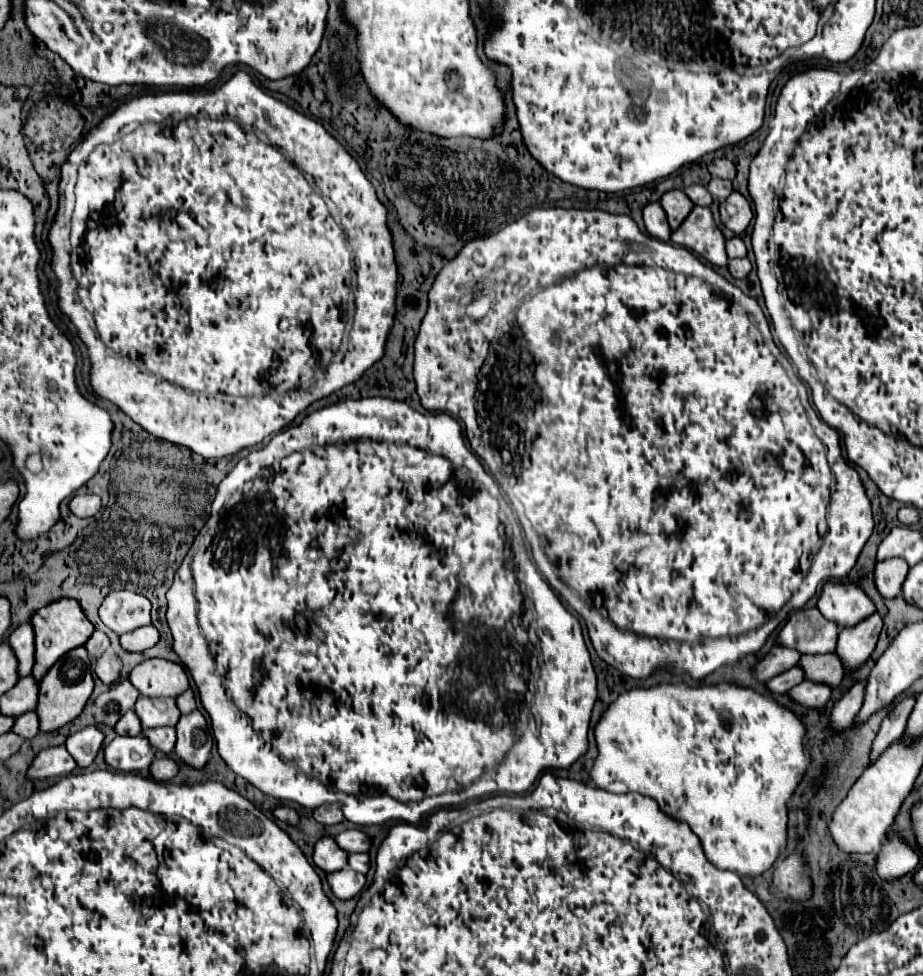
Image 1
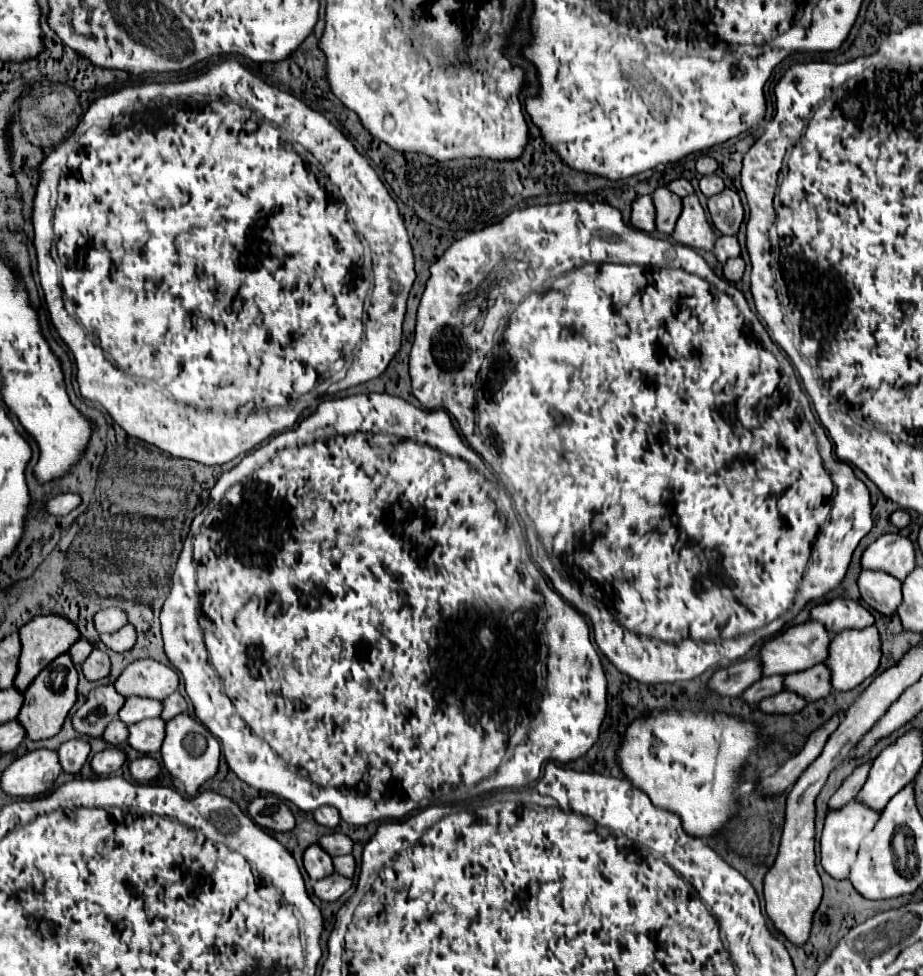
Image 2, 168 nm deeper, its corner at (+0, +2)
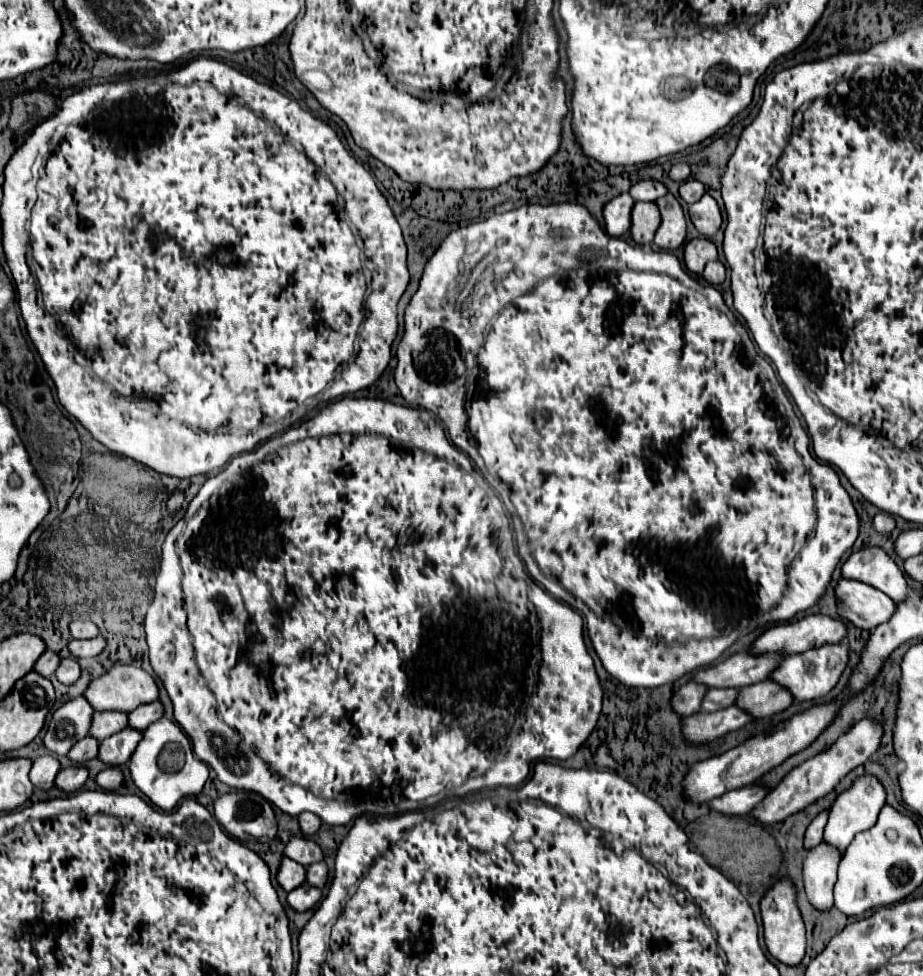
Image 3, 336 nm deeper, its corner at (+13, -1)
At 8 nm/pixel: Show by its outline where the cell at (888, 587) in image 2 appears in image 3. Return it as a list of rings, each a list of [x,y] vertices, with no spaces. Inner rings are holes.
[[[841,579],[835,595],[839,617],[847,623],[853,623],[857,629],[871,631],[877,625],[889,621],[895,611],[895,603],[891,603],[885,593],[859,581]]]

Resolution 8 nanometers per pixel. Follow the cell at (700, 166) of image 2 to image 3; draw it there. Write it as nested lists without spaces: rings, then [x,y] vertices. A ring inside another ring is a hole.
[[[677,163],[677,165],[673,165],[671,171],[669,171],[669,177],[671,177],[673,181],[685,181],[689,175],[691,175],[691,169],[689,169],[687,163]]]

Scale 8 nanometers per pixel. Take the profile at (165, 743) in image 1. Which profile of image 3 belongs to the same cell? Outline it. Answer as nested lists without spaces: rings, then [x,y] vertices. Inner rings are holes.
[[[123,729],[117,735],[111,735],[109,739],[99,743],[99,759],[107,765],[119,767],[125,765],[129,761],[129,757],[133,755],[137,743],[141,741],[141,731],[133,731],[133,729]]]

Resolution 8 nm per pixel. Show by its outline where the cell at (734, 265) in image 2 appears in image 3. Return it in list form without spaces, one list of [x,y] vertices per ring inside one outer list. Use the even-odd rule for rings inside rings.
[[[711,261],[711,263],[705,265],[703,279],[705,279],[707,283],[711,283],[711,285],[719,285],[719,283],[725,281],[725,275],[727,275],[727,271],[725,271],[725,267],[723,267],[721,261]]]

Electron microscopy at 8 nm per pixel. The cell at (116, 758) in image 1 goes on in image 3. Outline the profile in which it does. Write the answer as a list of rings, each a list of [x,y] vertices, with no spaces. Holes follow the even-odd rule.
[[[73,765],[57,773],[55,787],[63,793],[75,793],[79,791],[79,787],[83,787],[85,779],[87,779],[87,769],[83,765]]]

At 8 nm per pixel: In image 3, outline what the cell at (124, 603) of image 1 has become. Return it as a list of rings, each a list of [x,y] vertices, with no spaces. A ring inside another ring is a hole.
[[[85,619],[85,621],[71,621],[69,623],[69,631],[71,631],[71,637],[73,639],[93,639],[99,635],[99,629],[93,621]]]

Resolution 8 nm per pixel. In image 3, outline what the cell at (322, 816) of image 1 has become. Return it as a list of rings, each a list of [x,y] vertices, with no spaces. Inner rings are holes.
[[[301,813],[299,815],[299,827],[301,827],[301,831],[305,835],[313,835],[321,827],[321,819],[317,815],[313,815],[313,813]]]

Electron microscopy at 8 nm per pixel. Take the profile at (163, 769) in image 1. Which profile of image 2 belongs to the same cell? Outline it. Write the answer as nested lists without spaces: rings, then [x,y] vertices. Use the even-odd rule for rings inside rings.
[[[142,756],[142,758],[136,758],[130,762],[130,772],[132,772],[134,780],[150,782],[160,774],[160,764],[150,756]]]

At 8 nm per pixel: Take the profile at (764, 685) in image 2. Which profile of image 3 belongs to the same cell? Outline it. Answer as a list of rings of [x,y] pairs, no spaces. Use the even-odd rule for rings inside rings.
[[[709,689],[701,701],[701,711],[719,711],[733,705],[737,689]]]

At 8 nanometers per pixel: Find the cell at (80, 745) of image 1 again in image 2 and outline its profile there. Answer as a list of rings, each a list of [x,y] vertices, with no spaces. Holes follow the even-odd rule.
[[[84,738],[68,740],[68,742],[64,742],[64,744],[58,748],[58,756],[60,756],[62,770],[72,772],[72,774],[80,772],[80,768],[82,768],[84,762],[88,760],[88,754],[90,754],[90,744],[88,744],[88,740],[84,740]]]

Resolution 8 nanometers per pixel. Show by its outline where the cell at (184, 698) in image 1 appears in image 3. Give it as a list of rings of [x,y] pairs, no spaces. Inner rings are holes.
[[[159,701],[145,703],[129,713],[129,727],[137,731],[145,731],[151,723],[159,721],[161,717],[163,717],[163,705]]]

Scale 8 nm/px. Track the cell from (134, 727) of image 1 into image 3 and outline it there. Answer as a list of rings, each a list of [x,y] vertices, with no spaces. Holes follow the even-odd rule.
[[[85,737],[85,739],[77,741],[77,743],[71,747],[71,751],[67,753],[67,757],[69,757],[75,765],[85,765],[87,761],[91,761],[91,759],[97,757],[97,751],[99,751],[97,739]]]

